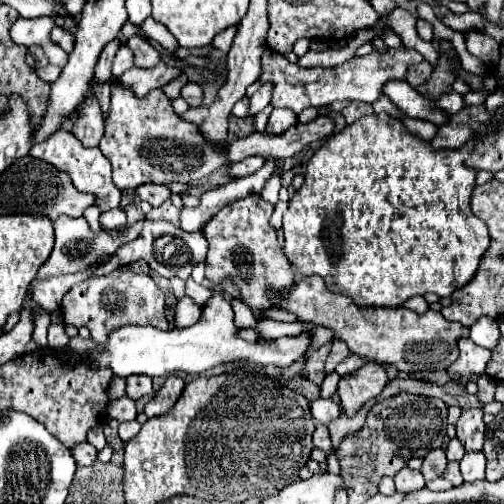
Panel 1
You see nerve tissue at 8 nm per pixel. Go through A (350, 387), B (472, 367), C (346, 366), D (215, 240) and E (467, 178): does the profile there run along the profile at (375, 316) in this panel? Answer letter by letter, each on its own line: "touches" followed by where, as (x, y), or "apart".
A: touches (373, 362)
B: touches (459, 351)
C: touches (359, 356)
D: touches (278, 292)
E: touches (347, 295)

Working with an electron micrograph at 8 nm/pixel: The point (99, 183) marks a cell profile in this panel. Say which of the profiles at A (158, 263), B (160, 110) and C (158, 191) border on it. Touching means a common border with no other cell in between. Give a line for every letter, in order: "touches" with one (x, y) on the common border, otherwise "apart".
A: apart
B: touches (111, 167)
C: apart

